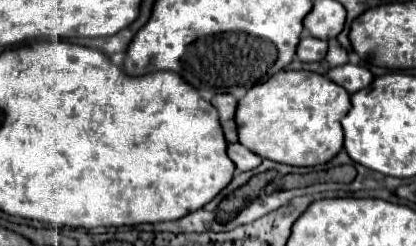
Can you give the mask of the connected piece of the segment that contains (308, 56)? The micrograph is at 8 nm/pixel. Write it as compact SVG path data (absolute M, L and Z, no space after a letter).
M303 36L299 46L297 46L297 58L301 62L321 62L327 54L327 42L317 40L313 36Z

